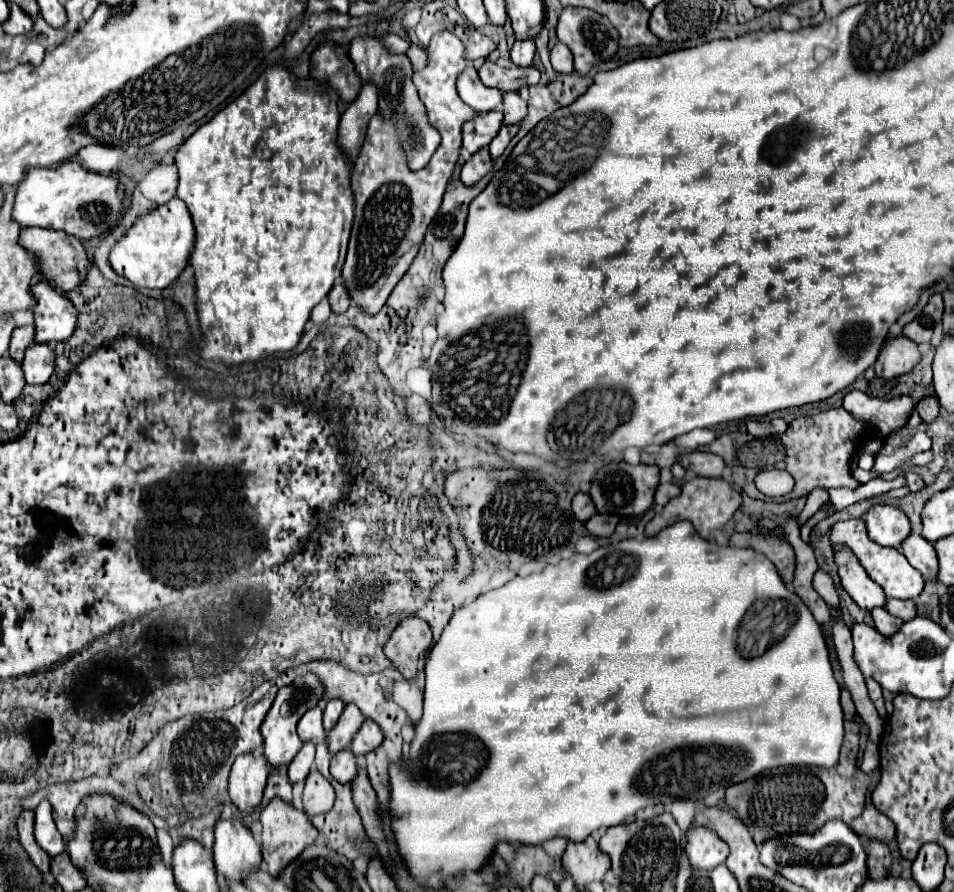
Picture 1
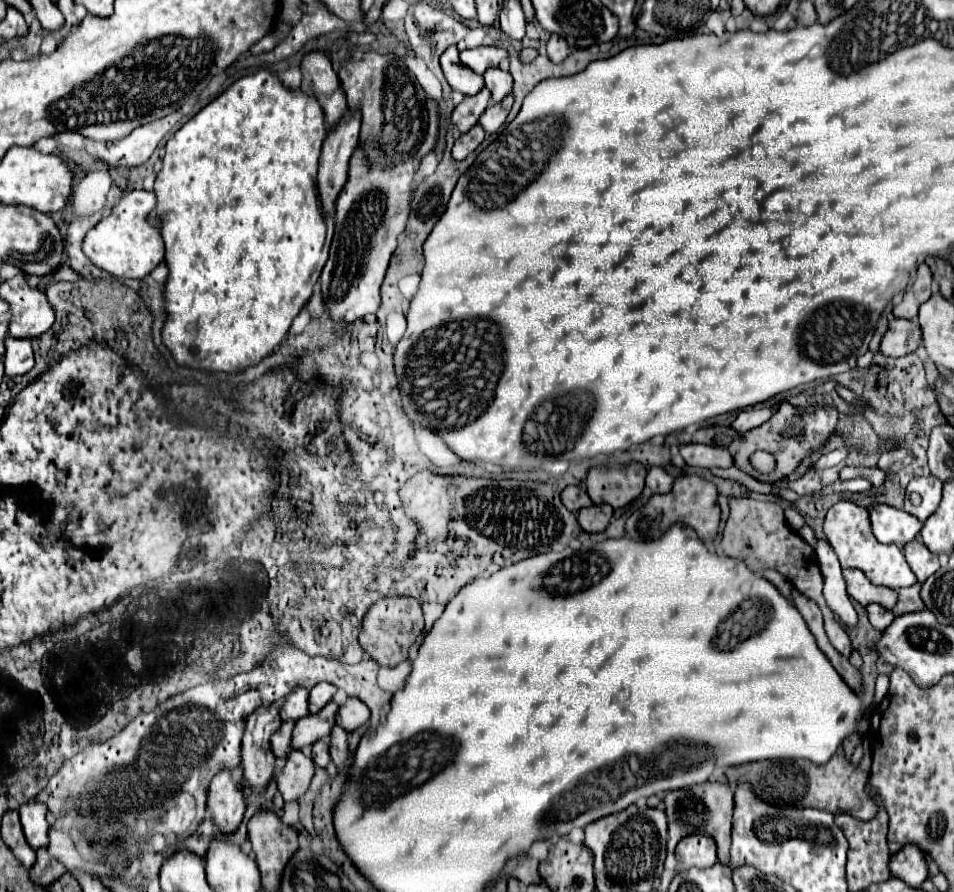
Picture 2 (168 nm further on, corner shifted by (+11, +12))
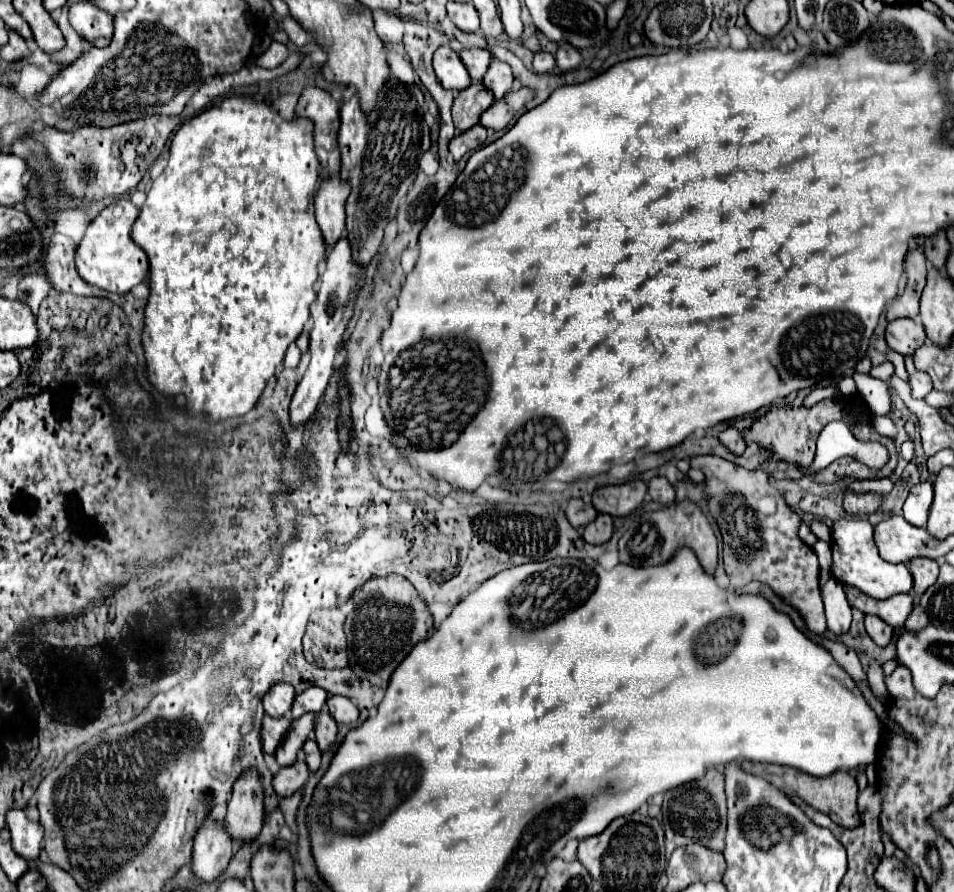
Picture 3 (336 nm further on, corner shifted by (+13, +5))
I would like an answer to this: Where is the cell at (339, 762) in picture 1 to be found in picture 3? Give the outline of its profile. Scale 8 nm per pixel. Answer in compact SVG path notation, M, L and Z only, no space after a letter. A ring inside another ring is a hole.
M309 739L305 745L303 745L303 751L305 751L305 761L309 765L311 771L317 771L319 765L321 765L321 751L319 747L315 745L315 739Z

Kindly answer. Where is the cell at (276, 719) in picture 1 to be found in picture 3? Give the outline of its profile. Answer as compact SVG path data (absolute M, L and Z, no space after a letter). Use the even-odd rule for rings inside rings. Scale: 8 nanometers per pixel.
M249 769L235 781L233 797L227 807L225 827L231 837L253 839L259 835L265 817L263 799L263 779L257 769Z

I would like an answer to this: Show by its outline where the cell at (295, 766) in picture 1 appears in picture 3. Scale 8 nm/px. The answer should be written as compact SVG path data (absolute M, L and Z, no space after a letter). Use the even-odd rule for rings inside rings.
M291 713L283 715L281 719L273 719L269 715L263 717L263 727L261 727L261 739L263 739L263 753L273 755L283 737L287 735L287 729L291 727Z

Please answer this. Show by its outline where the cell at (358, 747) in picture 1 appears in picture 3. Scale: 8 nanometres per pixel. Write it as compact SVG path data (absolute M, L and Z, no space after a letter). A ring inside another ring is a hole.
M331 695L331 697L327 699L327 707L329 707L331 717L333 717L339 725L355 725L357 719L359 719L359 709L357 709L347 697Z

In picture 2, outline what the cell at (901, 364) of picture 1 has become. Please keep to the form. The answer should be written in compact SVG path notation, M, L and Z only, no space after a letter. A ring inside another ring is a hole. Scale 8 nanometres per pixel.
M891 318L889 330L881 340L881 352L891 358L901 358L921 346L921 328L915 320Z

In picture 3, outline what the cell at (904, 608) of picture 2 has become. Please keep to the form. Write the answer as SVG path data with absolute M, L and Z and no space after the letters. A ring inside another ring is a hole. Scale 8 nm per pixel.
M915 603L911 615L909 615L907 621L905 621L905 627L907 627L909 631L915 631L915 629L923 629L927 623L929 623L929 619L925 619L925 611L919 607L919 603Z

